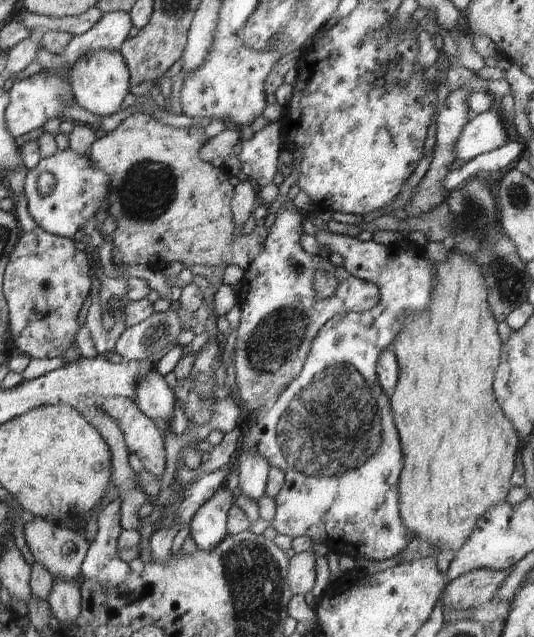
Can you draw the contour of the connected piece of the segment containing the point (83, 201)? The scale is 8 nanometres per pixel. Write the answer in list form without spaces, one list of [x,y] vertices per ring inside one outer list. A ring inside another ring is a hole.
[[[58,150],[49,158],[42,158],[34,170],[28,170],[24,193],[28,201],[28,212],[39,228],[46,232],[73,239],[78,230],[84,229],[86,222],[97,215],[100,201],[108,205],[108,176],[100,168],[94,168],[86,154],[76,154],[74,150]],[[49,172],[56,179],[56,186],[48,196],[38,192],[38,177]]]

